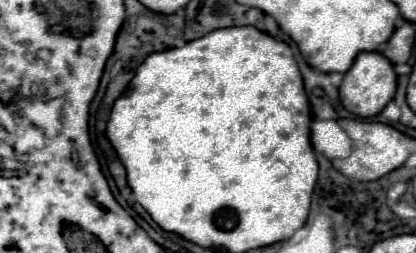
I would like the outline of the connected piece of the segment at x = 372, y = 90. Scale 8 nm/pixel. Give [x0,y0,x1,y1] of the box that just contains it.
[339,53,397,117]

